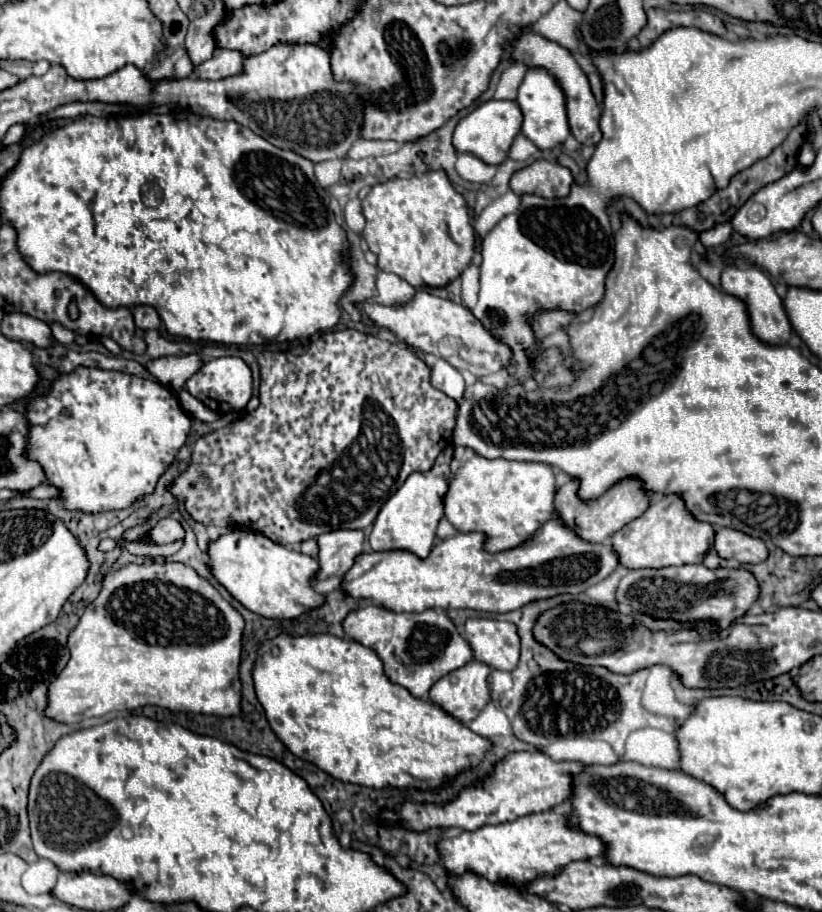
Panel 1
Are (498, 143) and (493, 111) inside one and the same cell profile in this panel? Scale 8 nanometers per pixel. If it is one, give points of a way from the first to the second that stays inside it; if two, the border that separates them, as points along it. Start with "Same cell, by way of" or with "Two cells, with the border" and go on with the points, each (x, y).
Same cell, by way of (497, 126)

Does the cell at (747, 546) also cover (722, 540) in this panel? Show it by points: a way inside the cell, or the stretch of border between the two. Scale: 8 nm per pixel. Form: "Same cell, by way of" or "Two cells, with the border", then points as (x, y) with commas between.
Same cell, by way of (734, 538)

